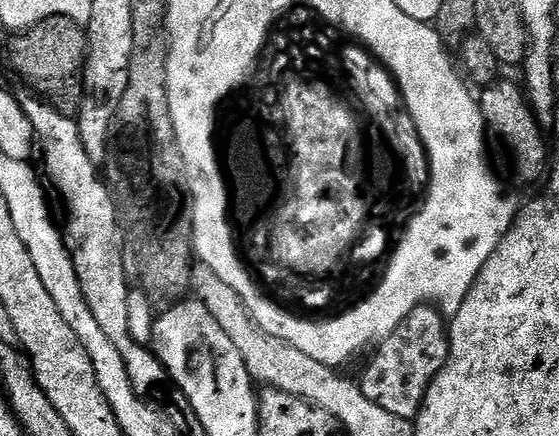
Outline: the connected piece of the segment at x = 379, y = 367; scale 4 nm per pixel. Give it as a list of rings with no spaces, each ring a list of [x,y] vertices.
[[[431,304],[416,306],[414,312],[410,312],[410,316],[406,316],[398,328],[394,328],[390,337],[375,347],[376,355],[364,370],[364,379],[359,379],[360,391],[366,400],[374,400],[378,408],[386,408],[390,416],[415,419],[432,379],[446,364],[449,345],[450,330],[445,315]]]

